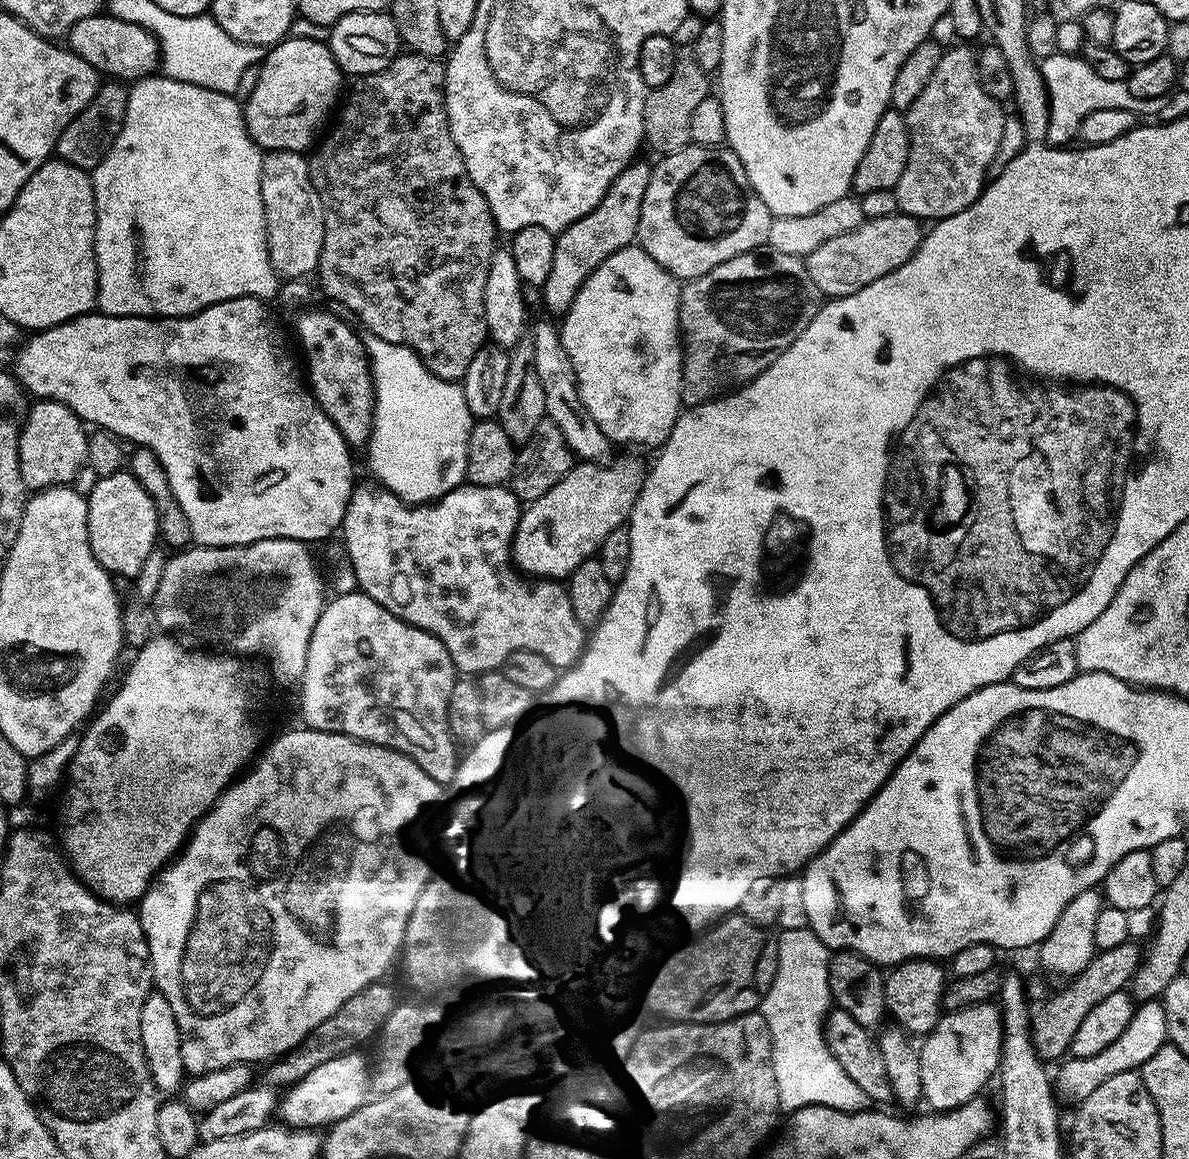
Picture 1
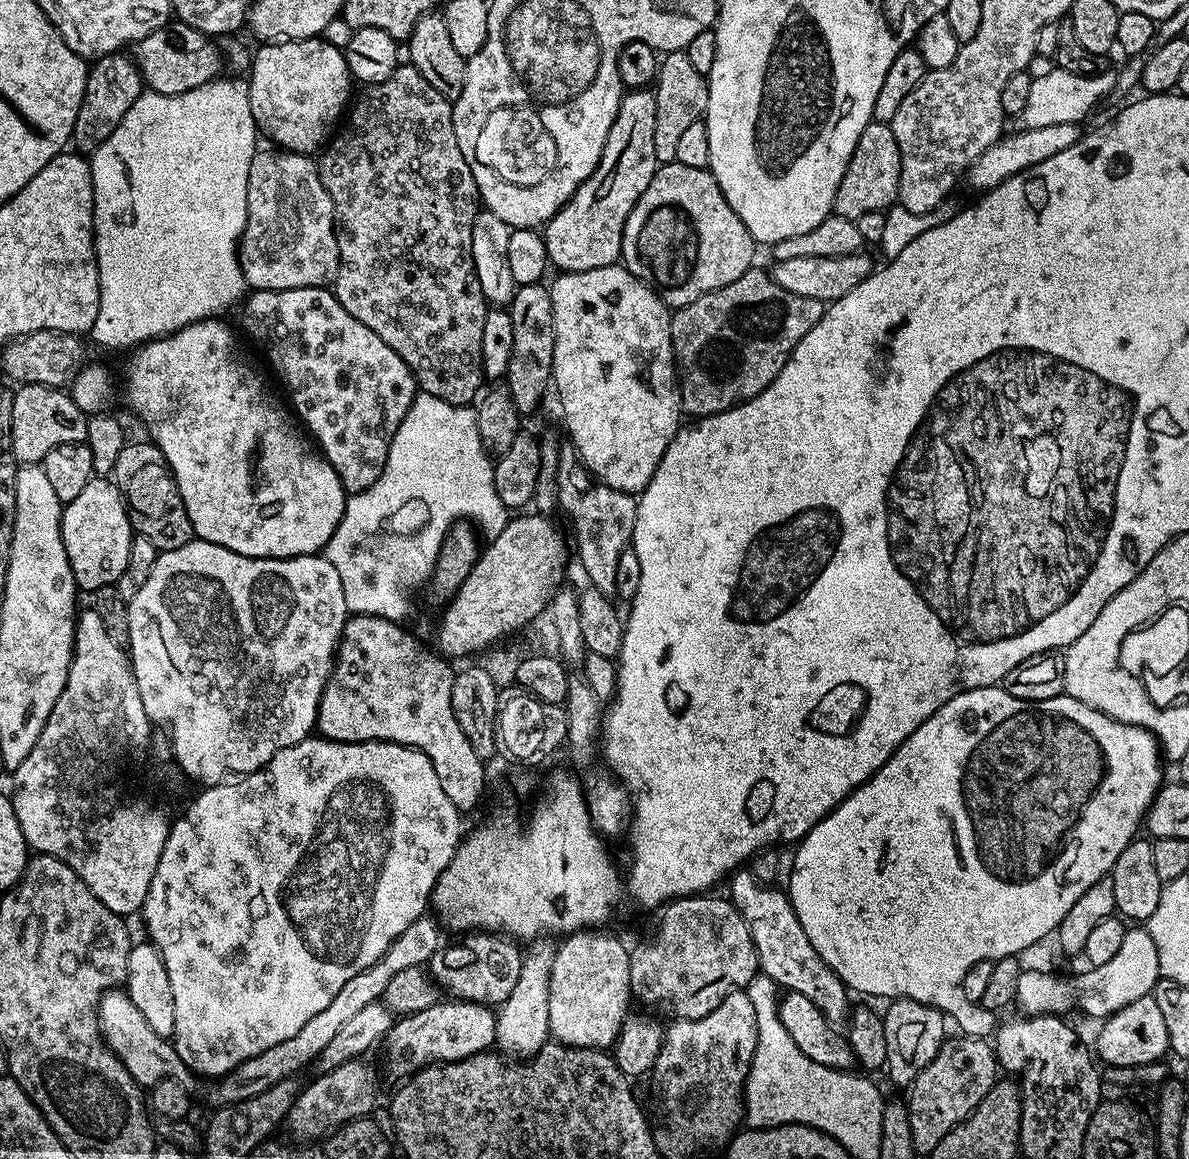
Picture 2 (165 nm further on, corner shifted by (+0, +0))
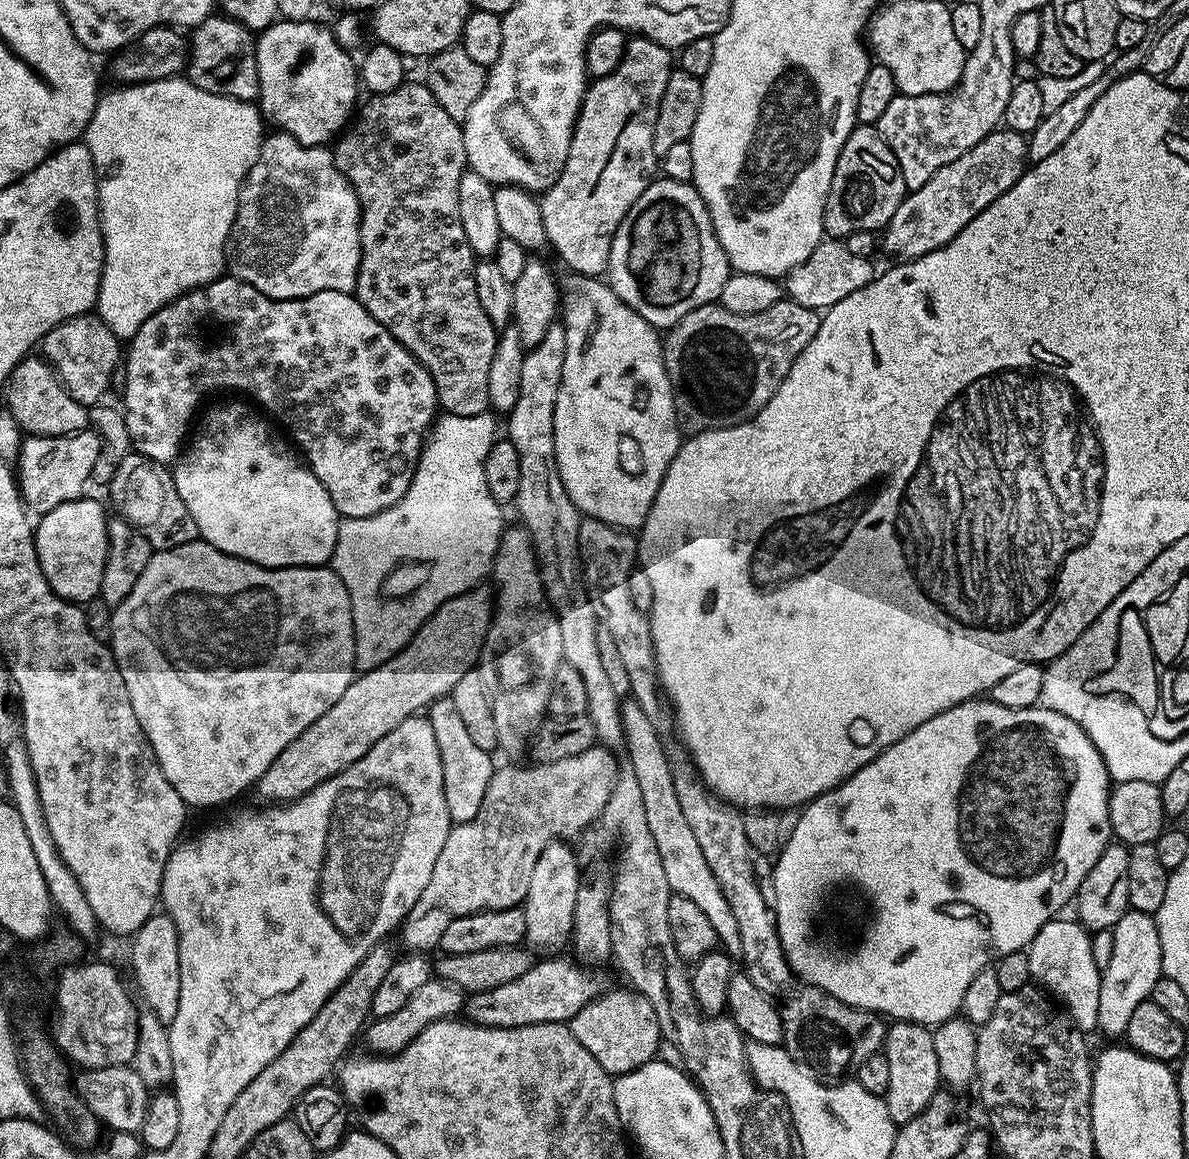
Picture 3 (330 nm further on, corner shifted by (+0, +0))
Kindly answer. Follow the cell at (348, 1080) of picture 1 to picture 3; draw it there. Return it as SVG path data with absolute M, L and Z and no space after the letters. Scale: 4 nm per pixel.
M564 954L537 959L532 968L522 974L522 978L514 978L514 982L505 982L494 990L471 993L465 999L463 1015L471 1023L487 1028L517 1028L569 1022L584 1006L598 999L610 988L604 970L572 960L567 960Z

